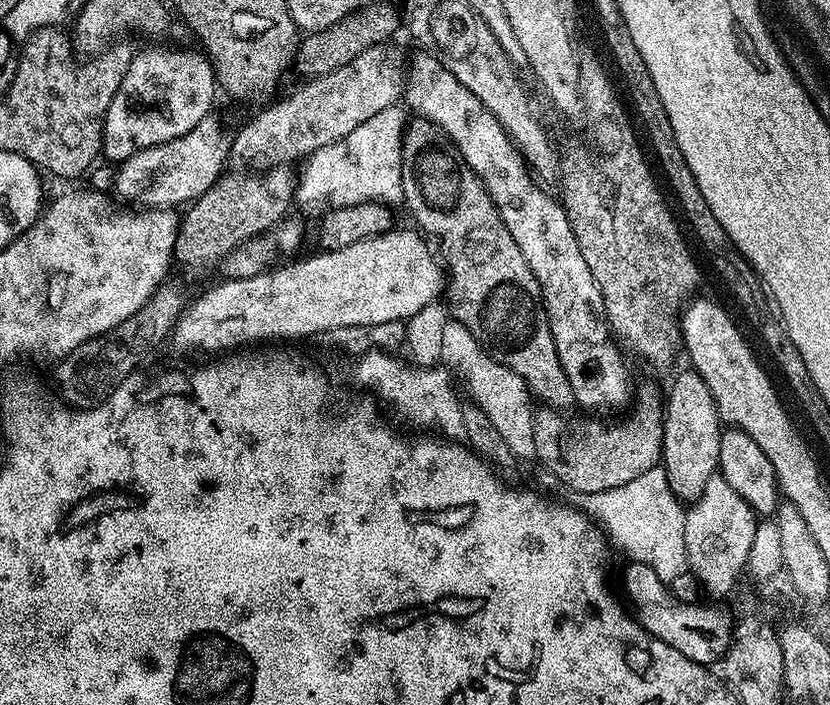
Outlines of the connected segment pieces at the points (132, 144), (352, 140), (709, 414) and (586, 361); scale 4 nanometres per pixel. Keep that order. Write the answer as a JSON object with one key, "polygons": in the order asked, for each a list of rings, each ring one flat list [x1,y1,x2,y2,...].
{"polygons":[[[160,48,137,51,104,115,103,159,123,162,135,152,182,138,182,134,194,130,202,118,210,115,216,94,215,70,201,51,163,52]],[[393,106,382,110,352,130,348,136,307,157,304,173,300,172,295,203,326,204,329,209,352,207,368,201,383,201,392,206,403,197,402,150,406,119]],[[695,370,687,371,680,372,673,378,668,392,666,388,662,465,677,499,680,502,695,502,702,494,706,482,717,475,720,467,722,421,716,412,710,386,702,382]],[[426,50,419,52,413,62,411,59,403,99,408,100,417,117,429,120,452,139,454,146,458,146,462,158,466,158,470,170,478,174,490,198,496,203,498,214,502,214,502,222,506,222,506,230,510,230,510,238,518,242,518,250,522,250,522,258,526,258,526,266,530,266,540,287,540,298,548,315,548,325,554,334,554,346,558,350,562,370,566,370,566,378,570,378,576,404,597,412,600,415,597,417,600,418,611,417,608,416,611,412,623,413,633,399,634,383,632,384,631,378,628,377,628,368,624,365,623,354,620,353,621,345,614,339,614,333,608,323,598,282,594,282,594,274,590,274,590,266,586,266,586,258,582,258,582,250,578,250,578,238,574,238,574,230,570,226,563,203,539,188,541,185,537,177,528,167,515,142,506,134,502,122,498,122,498,118,494,118,494,114,490,114,490,110,458,81,440,58]]]}

